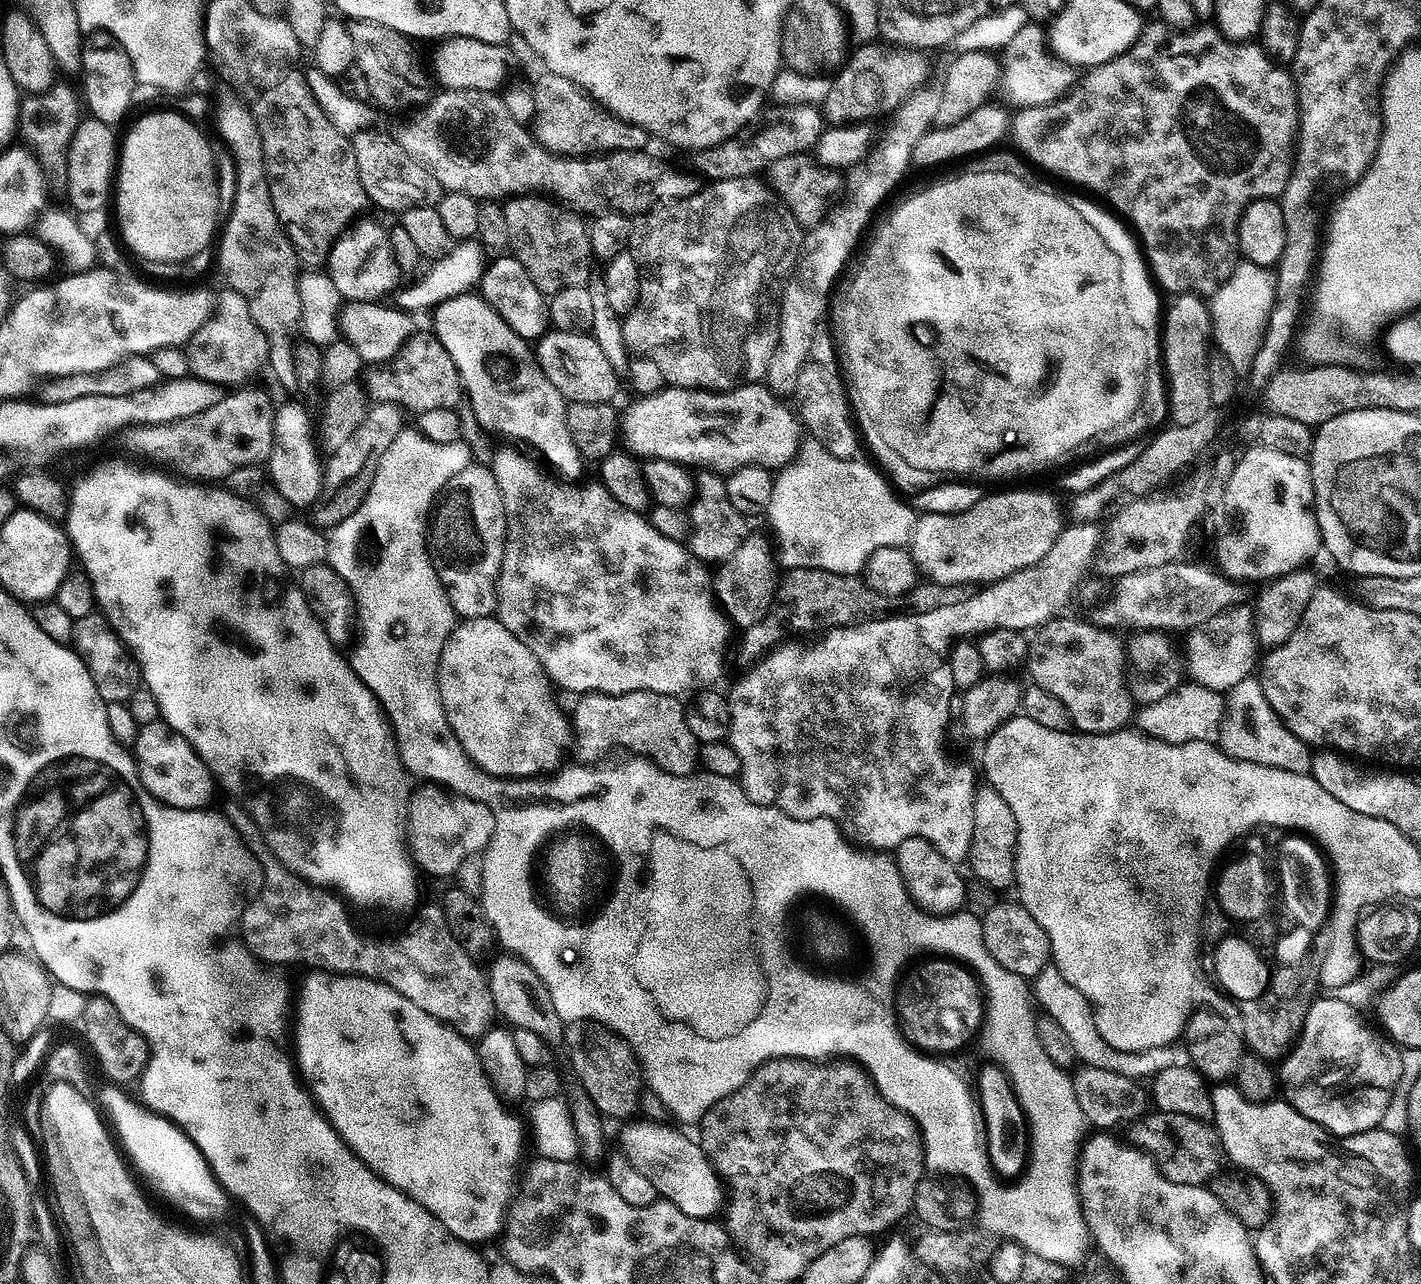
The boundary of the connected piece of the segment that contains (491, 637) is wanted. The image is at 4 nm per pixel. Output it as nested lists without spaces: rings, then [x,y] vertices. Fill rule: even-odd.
[[[495,615],[461,619],[457,623],[442,650],[436,681],[448,725],[466,754],[483,772],[505,778],[527,778],[547,773],[561,763],[560,755],[570,744],[569,717],[556,705],[554,685],[538,658]]]

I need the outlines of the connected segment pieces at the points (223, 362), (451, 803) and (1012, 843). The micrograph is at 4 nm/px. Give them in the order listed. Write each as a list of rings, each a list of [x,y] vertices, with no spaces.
[[[224,290],[221,296],[217,295],[214,307],[208,320],[198,326],[196,333],[188,340],[186,351],[189,362],[189,373],[197,376],[199,380],[214,382],[215,384],[228,384],[248,376],[259,364],[263,365],[268,358],[268,335],[258,330],[258,322],[250,318],[248,300],[242,294],[233,290]]]
[[[435,782],[417,787],[408,802],[406,843],[421,873],[455,877],[466,858],[483,853],[494,834],[494,814],[481,800],[461,796]]]
[[[984,782],[972,793],[974,808],[974,828],[970,838],[970,850],[966,861],[972,867],[971,875],[977,880],[986,882],[991,888],[1011,889],[1016,879],[1016,823],[1014,814],[1010,814],[1010,806],[1006,806],[1006,798],[998,794],[992,785]]]

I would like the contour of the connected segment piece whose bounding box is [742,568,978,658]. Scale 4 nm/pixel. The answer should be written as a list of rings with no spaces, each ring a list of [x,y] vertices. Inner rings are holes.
[[[789,568],[779,577],[776,585],[776,599],[772,601],[770,609],[770,620],[777,625],[761,622],[743,629],[744,652],[752,656],[751,658],[759,657],[781,639],[779,638],[780,628],[789,628],[792,632],[806,632],[810,628],[818,627],[819,624],[843,626],[910,612],[926,614],[926,610],[939,610],[941,606],[955,606],[956,603],[970,598],[977,590],[976,584],[918,582],[906,594],[887,596],[878,594],[856,576],[843,576],[837,572],[817,568]]]

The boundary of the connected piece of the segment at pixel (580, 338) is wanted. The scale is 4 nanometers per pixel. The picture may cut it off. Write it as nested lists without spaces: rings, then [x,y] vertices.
[[[549,330],[535,341],[534,351],[542,374],[546,374],[550,382],[554,382],[565,401],[612,402],[617,399],[615,396],[618,376],[591,334]]]

